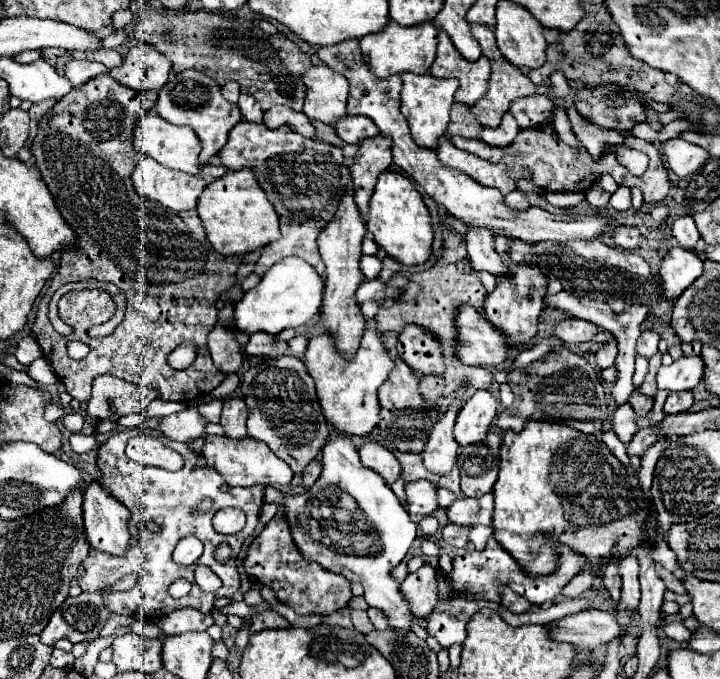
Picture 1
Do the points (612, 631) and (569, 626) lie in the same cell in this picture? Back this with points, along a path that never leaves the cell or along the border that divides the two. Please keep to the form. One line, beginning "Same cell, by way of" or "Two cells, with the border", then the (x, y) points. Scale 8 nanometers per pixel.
Same cell, by way of (590, 630)

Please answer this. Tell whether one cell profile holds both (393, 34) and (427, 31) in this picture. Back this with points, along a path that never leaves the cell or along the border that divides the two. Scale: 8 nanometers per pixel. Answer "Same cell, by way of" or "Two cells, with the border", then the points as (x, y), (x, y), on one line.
Same cell, by way of (420, 43)

